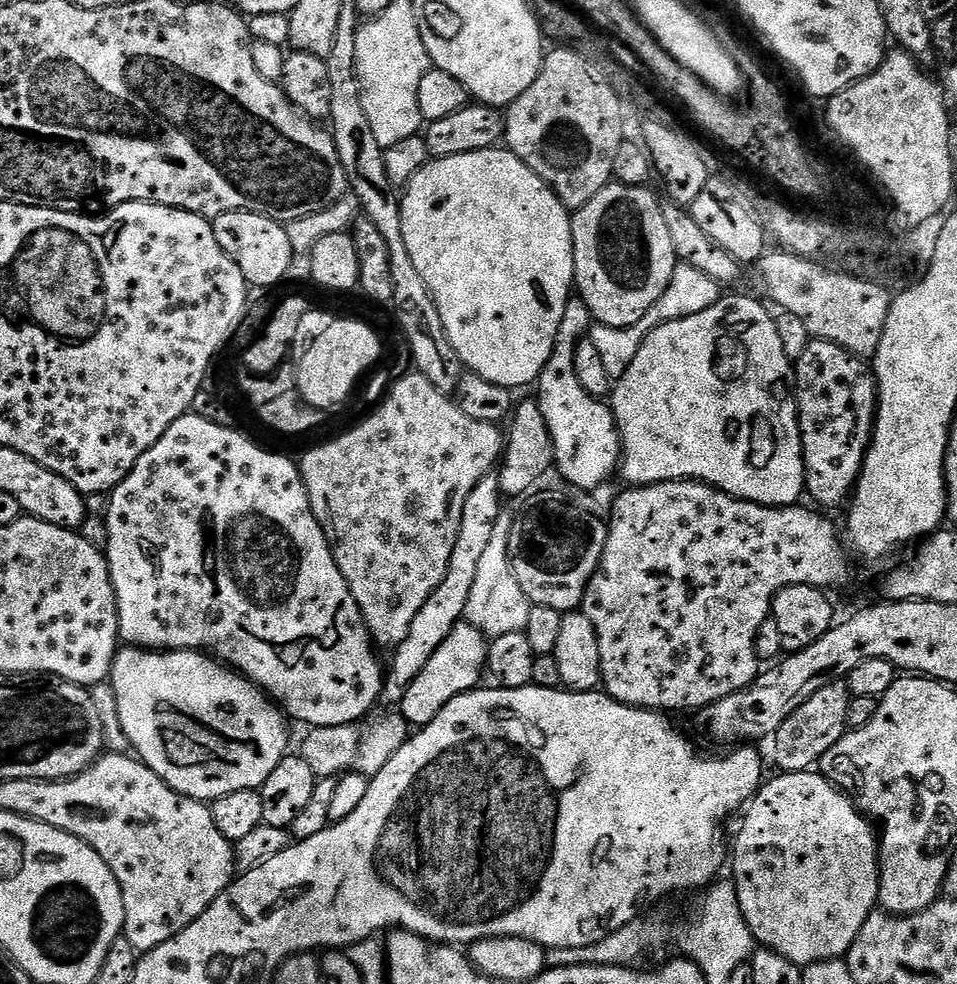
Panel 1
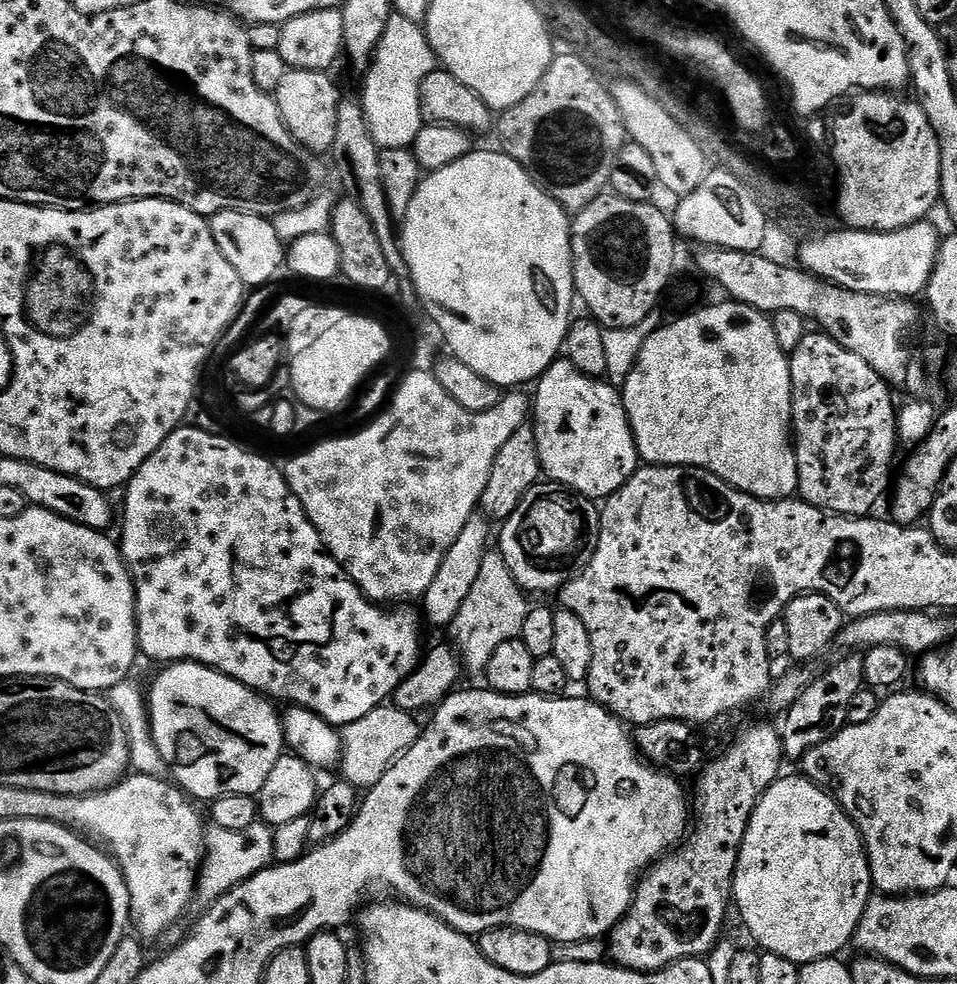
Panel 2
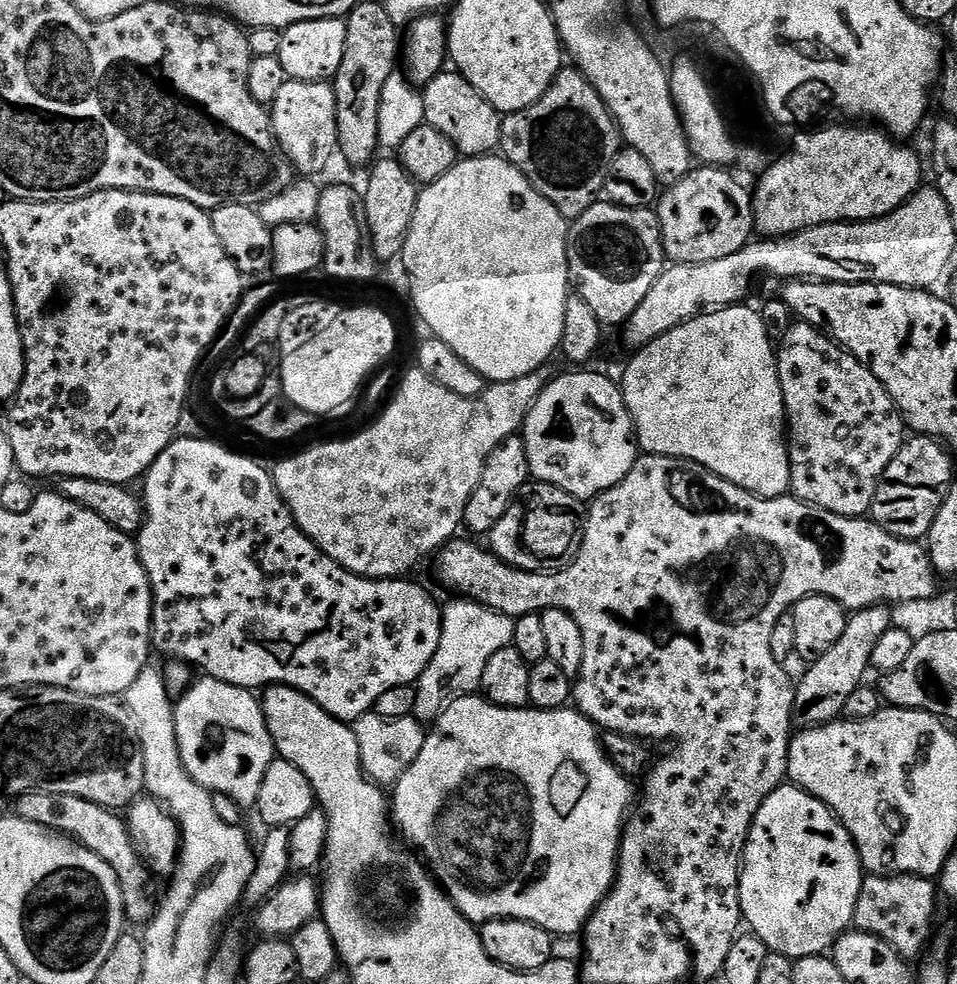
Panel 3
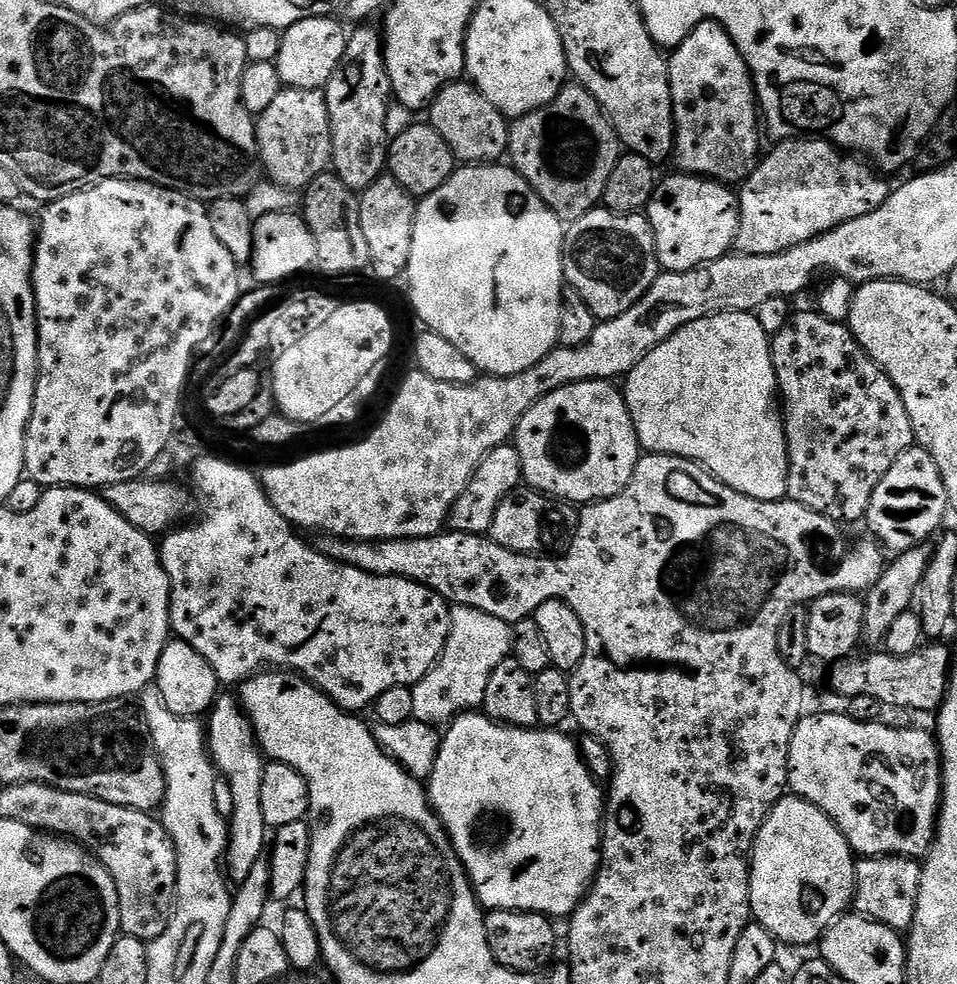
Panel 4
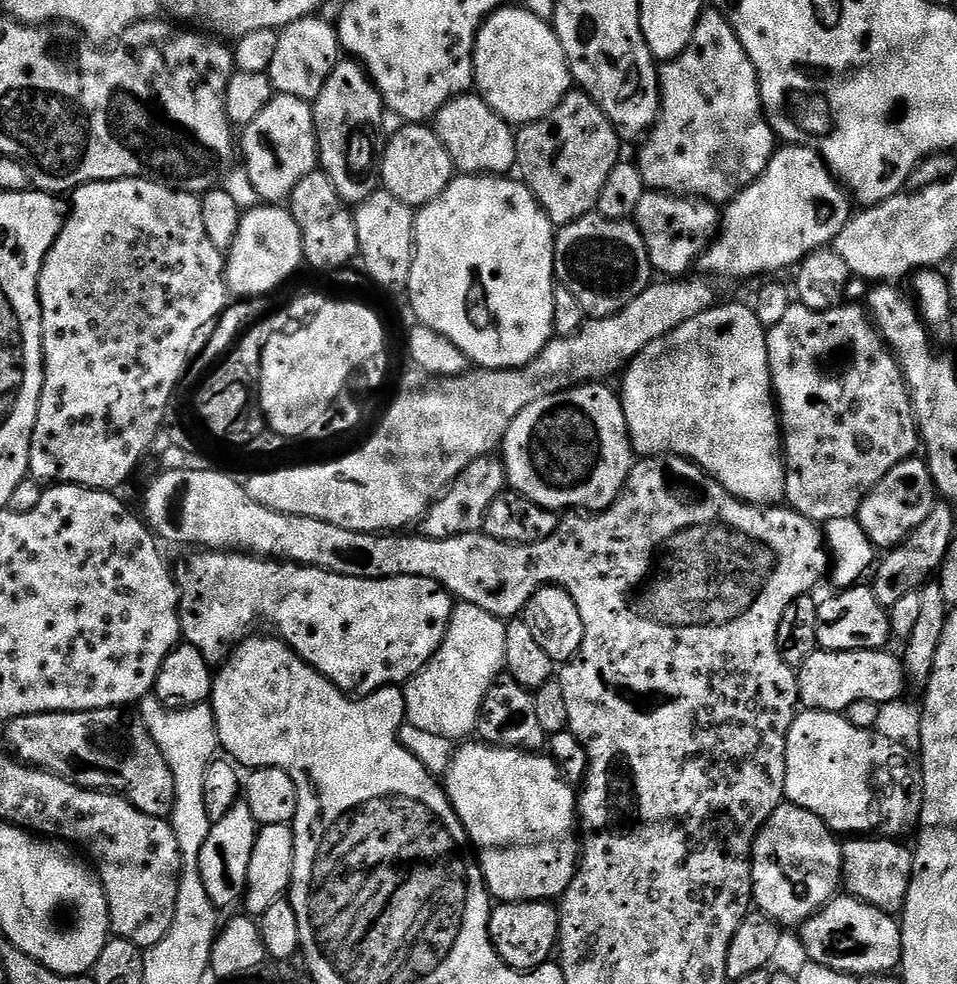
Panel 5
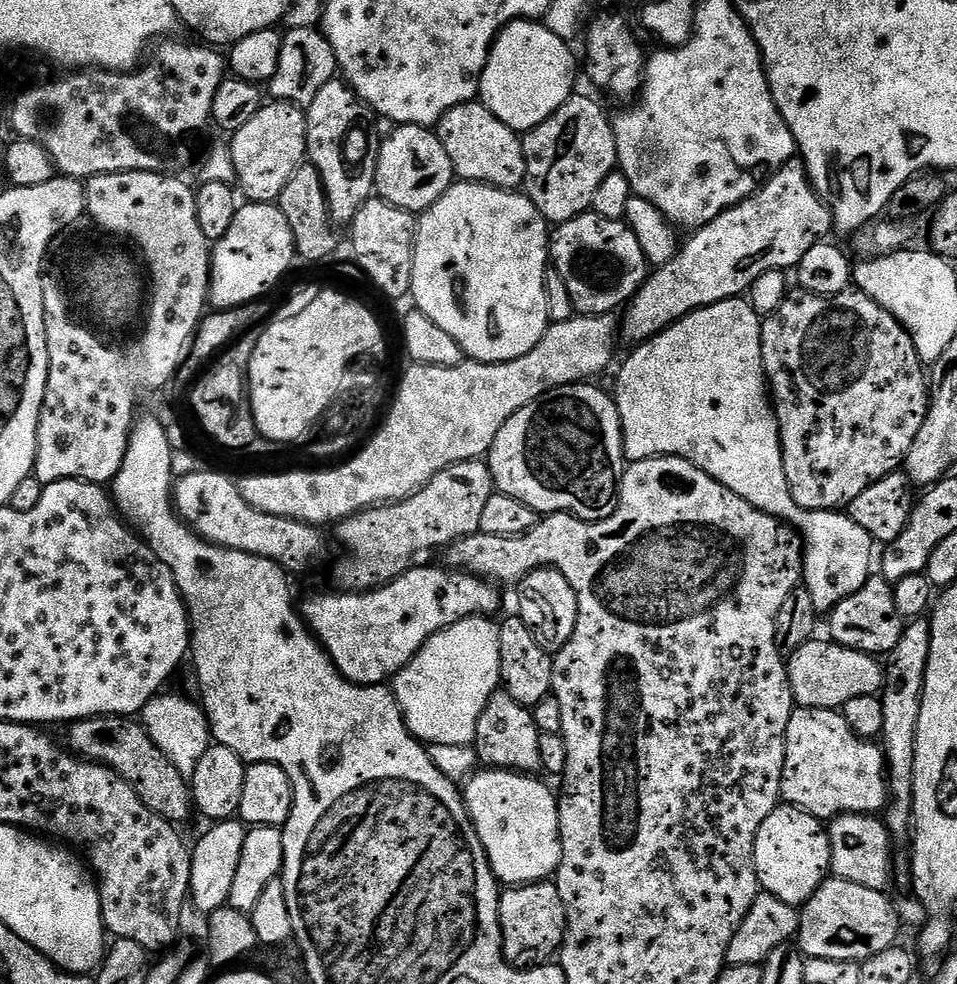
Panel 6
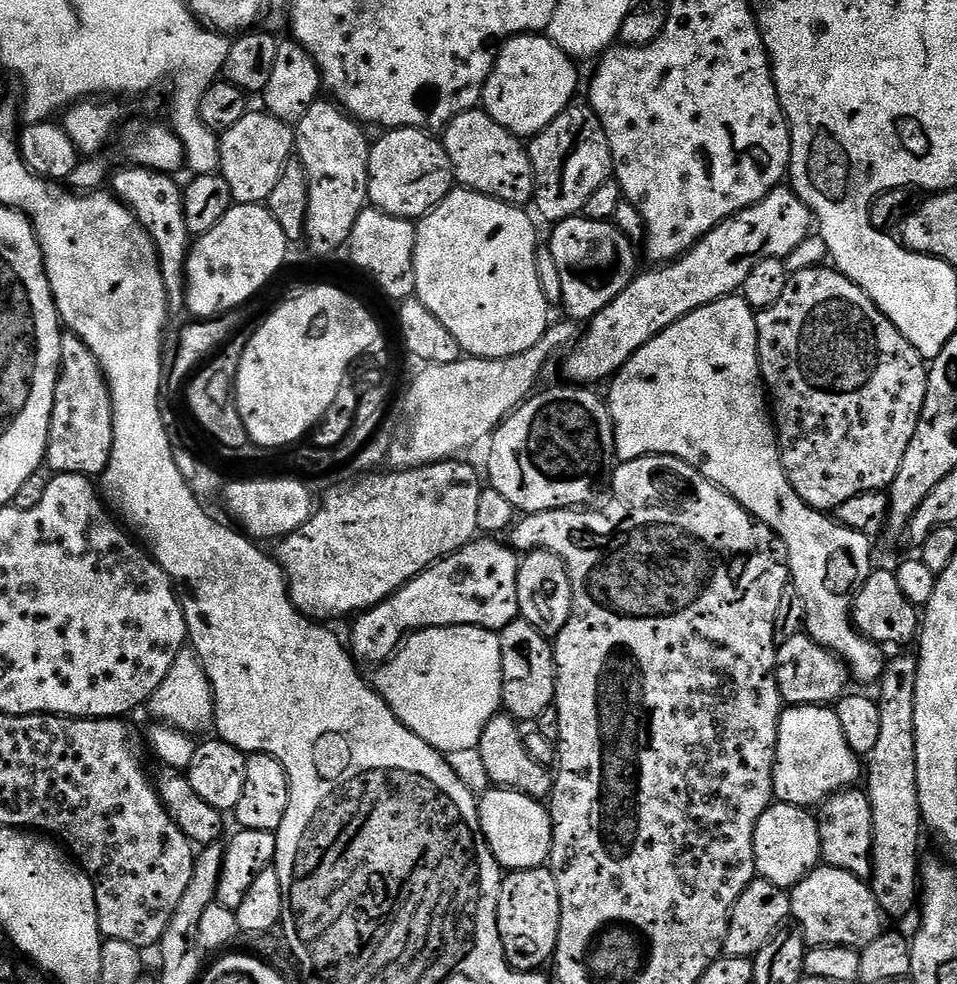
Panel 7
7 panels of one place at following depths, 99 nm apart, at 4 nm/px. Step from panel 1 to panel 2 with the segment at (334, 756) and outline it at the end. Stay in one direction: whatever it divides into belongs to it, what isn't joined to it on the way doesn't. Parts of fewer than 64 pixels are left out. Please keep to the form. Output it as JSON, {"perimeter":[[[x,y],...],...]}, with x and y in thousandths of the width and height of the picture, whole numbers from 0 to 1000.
{"perimeter":[[[398,717],[387,722],[382,730],[374,730],[374,734],[358,737],[355,744],[354,788],[363,797],[369,797],[374,803],[390,801],[403,787],[405,779],[424,762],[428,762],[428,758],[433,758],[441,738],[446,736],[448,731],[446,723],[432,727],[413,717]]]}

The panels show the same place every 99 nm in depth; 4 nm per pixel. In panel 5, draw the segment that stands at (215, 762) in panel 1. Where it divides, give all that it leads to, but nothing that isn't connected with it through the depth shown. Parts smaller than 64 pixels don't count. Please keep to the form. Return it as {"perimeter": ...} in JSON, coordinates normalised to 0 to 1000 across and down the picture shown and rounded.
{"perimeter":[[[248,815],[231,833],[223,836],[215,860],[211,860],[209,887],[211,900],[215,900],[215,909],[219,909],[219,917],[228,925],[242,923],[246,919],[248,922],[254,916],[261,888],[261,868],[265,865],[269,845],[265,827],[261,827],[261,819],[254,815]]]}

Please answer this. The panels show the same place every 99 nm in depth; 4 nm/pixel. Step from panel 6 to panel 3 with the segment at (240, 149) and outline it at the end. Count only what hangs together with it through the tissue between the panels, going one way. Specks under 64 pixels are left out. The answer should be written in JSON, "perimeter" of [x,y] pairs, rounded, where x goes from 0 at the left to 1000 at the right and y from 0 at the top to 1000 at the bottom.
{"perimeter":[[[301,81],[290,95],[290,100],[282,108],[284,135],[293,147],[297,160],[318,181],[333,180],[333,175],[342,169],[353,154],[353,120],[351,101],[346,84],[333,81]]]}

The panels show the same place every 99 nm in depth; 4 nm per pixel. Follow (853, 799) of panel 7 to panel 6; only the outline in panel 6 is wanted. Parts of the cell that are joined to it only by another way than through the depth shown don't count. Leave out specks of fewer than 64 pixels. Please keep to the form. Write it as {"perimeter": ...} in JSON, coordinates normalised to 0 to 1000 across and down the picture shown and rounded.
{"perimeter":[[[885,825],[868,834],[864,838],[864,842],[867,864],[869,865],[867,886],[873,893],[892,896],[896,900],[905,900],[909,904],[917,904],[918,907],[924,907],[927,903],[927,898],[933,897],[934,865],[932,866],[932,858],[934,858],[934,852],[928,847],[928,838],[924,836],[923,832],[906,825]]]}

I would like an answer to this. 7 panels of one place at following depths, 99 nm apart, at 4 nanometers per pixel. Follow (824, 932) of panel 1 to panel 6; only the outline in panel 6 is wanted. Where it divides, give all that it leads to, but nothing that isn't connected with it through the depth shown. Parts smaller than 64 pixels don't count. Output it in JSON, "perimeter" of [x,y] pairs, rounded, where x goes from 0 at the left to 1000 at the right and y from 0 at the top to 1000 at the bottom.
{"perimeter":[[[816,816],[796,835],[788,864],[795,903],[829,921],[839,921],[857,903],[869,880],[865,842],[853,829]]]}

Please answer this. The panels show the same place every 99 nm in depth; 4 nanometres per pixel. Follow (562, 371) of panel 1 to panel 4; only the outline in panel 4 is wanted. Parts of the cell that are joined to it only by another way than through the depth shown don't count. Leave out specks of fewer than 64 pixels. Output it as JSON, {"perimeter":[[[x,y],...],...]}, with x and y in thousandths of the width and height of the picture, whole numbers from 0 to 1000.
{"perimeter":[[[633,386],[588,390],[583,396],[571,400],[550,417],[538,437],[537,453],[545,470],[546,491],[569,504],[592,508],[599,514],[613,514],[646,503],[658,490],[671,462],[652,399],[643,389]]]}

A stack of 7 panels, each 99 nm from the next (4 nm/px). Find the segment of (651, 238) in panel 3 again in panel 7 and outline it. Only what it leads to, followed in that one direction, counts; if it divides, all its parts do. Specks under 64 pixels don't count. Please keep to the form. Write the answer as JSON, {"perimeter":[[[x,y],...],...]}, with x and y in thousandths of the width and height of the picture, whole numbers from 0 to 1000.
{"perimeter":[[[609,217],[597,220],[594,224],[584,225],[577,236],[577,245],[575,251],[579,258],[579,267],[583,269],[583,279],[587,286],[587,303],[585,309],[595,326],[613,327],[620,321],[626,319],[630,313],[637,311],[650,295],[654,295],[660,282],[666,279],[665,256],[662,249],[645,234],[643,230],[633,224],[618,224],[617,221]]]}

